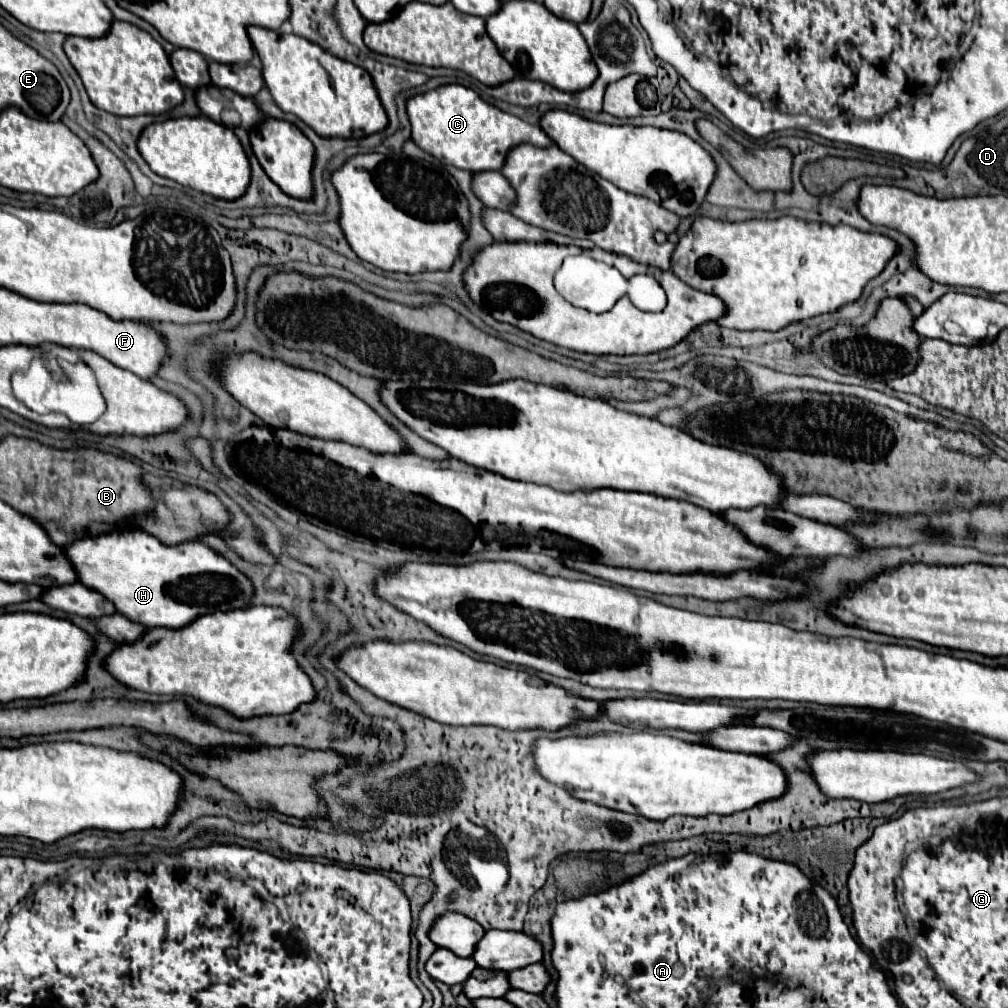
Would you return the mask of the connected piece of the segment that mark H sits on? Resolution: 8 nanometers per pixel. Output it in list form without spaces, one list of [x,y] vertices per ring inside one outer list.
[[[141,529],[85,537],[73,545],[65,545],[65,557],[73,561],[81,585],[109,597],[117,613],[145,629],[179,629],[207,613],[245,609],[253,595],[251,581],[203,543],[185,541],[169,547]]]

